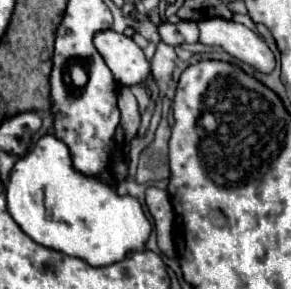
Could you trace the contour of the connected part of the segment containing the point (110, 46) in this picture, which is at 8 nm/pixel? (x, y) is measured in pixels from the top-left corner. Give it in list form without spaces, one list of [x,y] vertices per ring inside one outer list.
[[[107,29],[97,33],[95,47],[119,85],[143,85],[147,79],[153,77],[149,59],[131,37]]]

